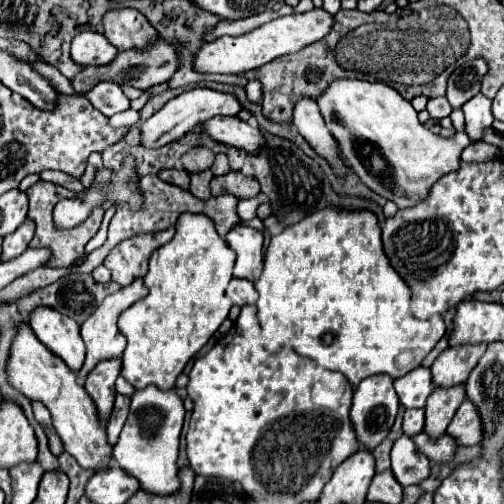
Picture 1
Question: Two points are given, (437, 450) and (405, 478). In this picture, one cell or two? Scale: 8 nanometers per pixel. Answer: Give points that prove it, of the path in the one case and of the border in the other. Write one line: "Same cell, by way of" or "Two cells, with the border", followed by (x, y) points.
Two cells, with the border (413, 438), (416, 448), (418, 450), (421, 450), (421, 453), (424, 453), (430, 460)

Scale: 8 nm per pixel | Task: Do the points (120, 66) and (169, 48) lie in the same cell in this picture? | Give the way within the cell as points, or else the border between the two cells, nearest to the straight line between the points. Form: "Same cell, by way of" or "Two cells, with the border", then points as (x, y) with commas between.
Same cell, by way of (123, 61), (132, 56)

